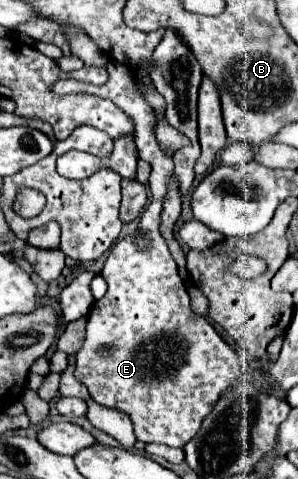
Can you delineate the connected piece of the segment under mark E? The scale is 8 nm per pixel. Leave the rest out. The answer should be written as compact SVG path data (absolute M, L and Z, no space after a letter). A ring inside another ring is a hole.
M109 61L107 73L109 81L101 87L75 79L59 79L51 85L51 91L55 95L85 93L111 99L133 117L137 151L141 159L153 165L149 177L151 203L143 211L137 227L139 233L145 233L149 247L141 249L135 243L135 235L127 235L111 249L101 271L109 289L91 305L85 343L75 361L75 377L89 389L99 405L129 415L137 441L183 447L195 437L221 391L235 383L229 367L231 363L237 363L237 379L241 379L241 355L217 335L205 317L195 315L189 307L189 295L177 273L177 265L159 233L159 217L173 175L173 159L161 151L155 139L153 125L157 119L141 93L137 93L133 71L119 61ZM101 347L109 351L101 355Z

